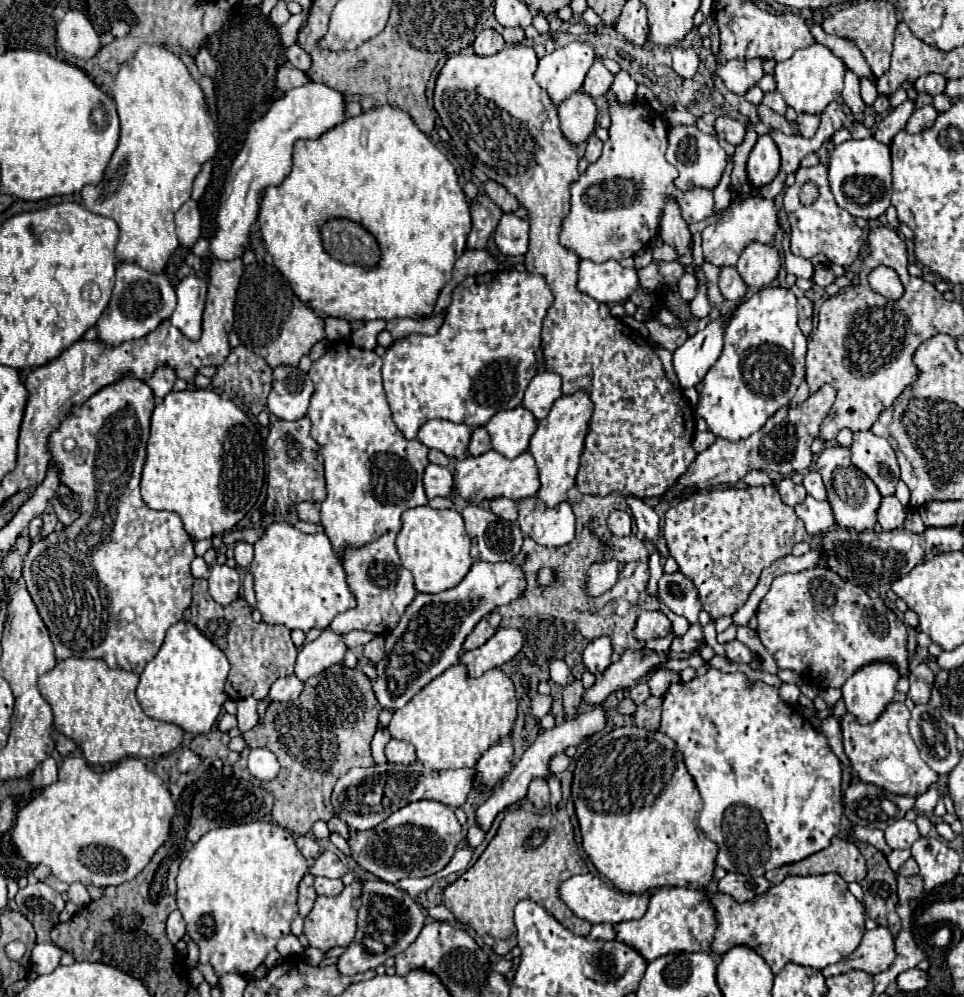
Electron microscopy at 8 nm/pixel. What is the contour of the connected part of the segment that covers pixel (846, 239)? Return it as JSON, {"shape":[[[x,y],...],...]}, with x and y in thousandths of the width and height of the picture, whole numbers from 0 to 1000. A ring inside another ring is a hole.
{"shape":[[[850,163],[839,170],[829,168],[825,174],[825,186],[816,188],[816,192],[812,196],[812,206],[816,212],[818,224],[821,224],[821,254],[823,256],[841,260],[841,258],[854,254],[860,260],[860,264],[874,266],[874,268],[881,268],[891,260],[893,250],[897,246],[895,230],[891,230],[887,220],[866,204],[864,194],[858,184],[858,165]],[[835,182],[843,182],[850,186],[850,198],[841,208],[833,208],[829,204],[829,190]]]}

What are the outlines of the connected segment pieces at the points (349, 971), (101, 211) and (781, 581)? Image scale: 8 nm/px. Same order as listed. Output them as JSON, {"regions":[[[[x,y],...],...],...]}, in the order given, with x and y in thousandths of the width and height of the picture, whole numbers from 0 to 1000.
{"regions":[[[[370,882],[370,886],[374,888],[377,894],[374,910],[370,914],[370,940],[350,964],[352,976],[356,978],[370,978],[381,972],[389,972],[404,960],[418,956],[433,942],[433,938],[441,928],[439,910],[416,890],[393,882],[381,882],[381,884]]],[[[144,47],[140,57],[128,63],[121,71],[115,97],[121,103],[126,119],[123,145],[111,165],[107,182],[103,186],[88,186],[84,198],[94,214],[115,218],[123,226],[123,244],[119,252],[123,262],[136,262],[157,274],[165,274],[186,248],[179,216],[186,212],[190,202],[196,202],[200,180],[209,172],[211,163],[223,157],[225,125],[219,117],[211,87],[200,79],[194,65],[171,47]]],[[[843,569],[802,581],[798,595],[785,611],[785,623],[787,641],[804,659],[806,669],[837,677],[833,681],[850,691],[872,689],[887,671],[912,661],[928,665],[935,677],[941,675],[941,627],[933,623],[914,601],[904,601],[895,591],[870,581],[870,577],[856,569]]]]}

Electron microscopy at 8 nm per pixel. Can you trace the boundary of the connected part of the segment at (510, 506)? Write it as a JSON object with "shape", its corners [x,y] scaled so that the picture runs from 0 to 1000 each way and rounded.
{"shape":[[[513,498],[507,503],[507,511],[526,521],[526,523],[534,523],[536,521],[536,511],[534,511],[534,503],[532,501],[524,501],[524,498]]]}

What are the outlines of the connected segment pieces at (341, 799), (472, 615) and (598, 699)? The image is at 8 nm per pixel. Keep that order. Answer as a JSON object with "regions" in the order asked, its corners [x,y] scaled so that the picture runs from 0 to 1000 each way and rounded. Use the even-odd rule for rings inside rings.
{"regions":[[[[430,763],[426,767],[387,767],[383,771],[362,771],[358,777],[352,779],[345,797],[343,807],[348,811],[348,817],[360,823],[362,829],[370,834],[387,831],[395,823],[399,823],[406,815],[416,811],[422,805],[437,803],[437,801],[449,801],[466,809],[478,809],[489,791],[495,771],[472,771],[472,773],[449,773],[441,771],[437,763]],[[401,791],[401,809],[397,805]]],[[[491,565],[482,581],[460,595],[433,595],[428,605],[420,611],[410,633],[399,637],[399,659],[389,667],[391,683],[387,693],[395,709],[414,711],[430,695],[435,695],[447,681],[457,677],[464,669],[476,665],[480,643],[513,609],[528,607],[543,599],[547,579],[536,565]]],[[[669,649],[650,651],[617,681],[611,691],[607,691],[605,703],[609,707],[623,707],[634,695],[638,695],[640,691],[657,689],[665,679],[673,677],[682,667],[690,665],[692,661],[694,655],[679,655]]]]}

